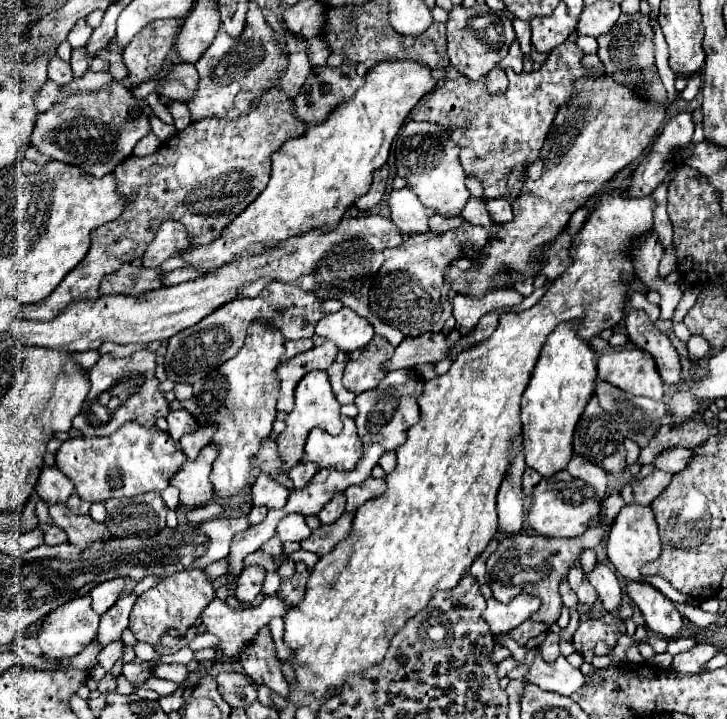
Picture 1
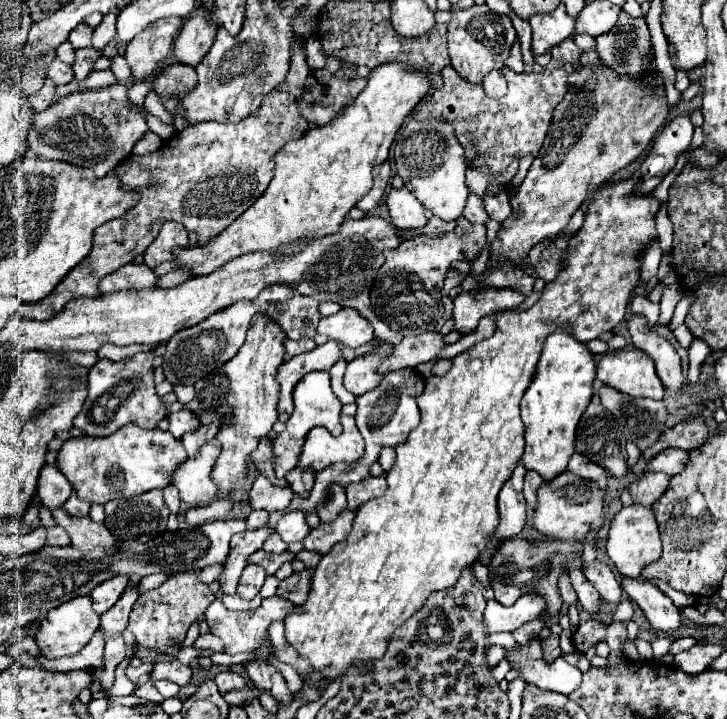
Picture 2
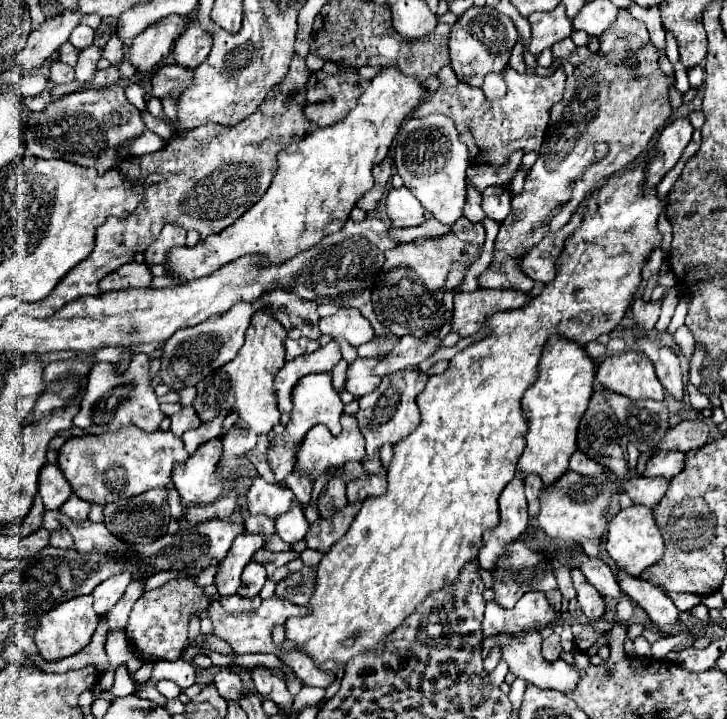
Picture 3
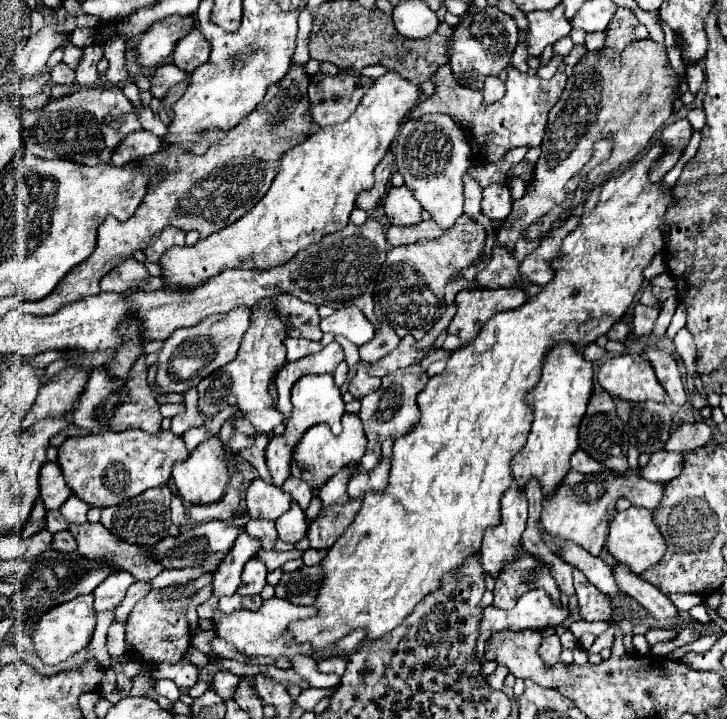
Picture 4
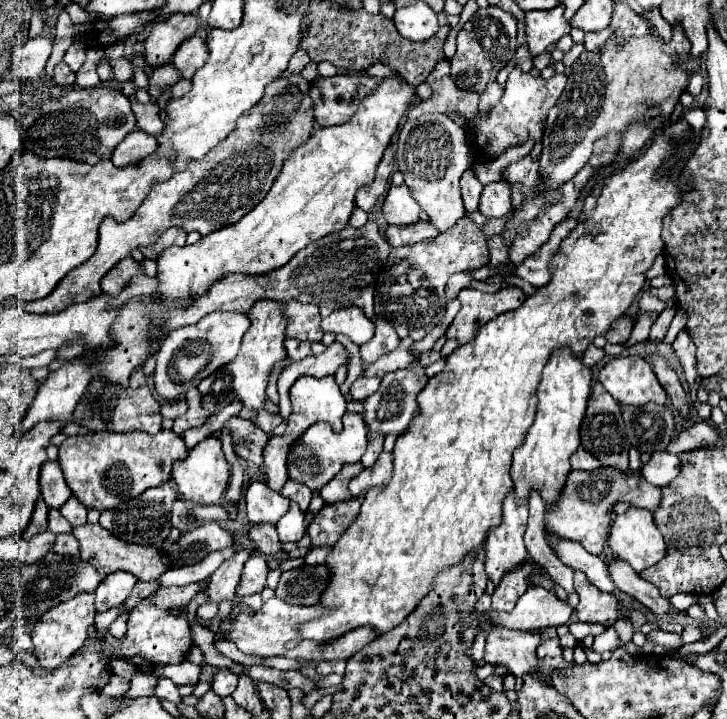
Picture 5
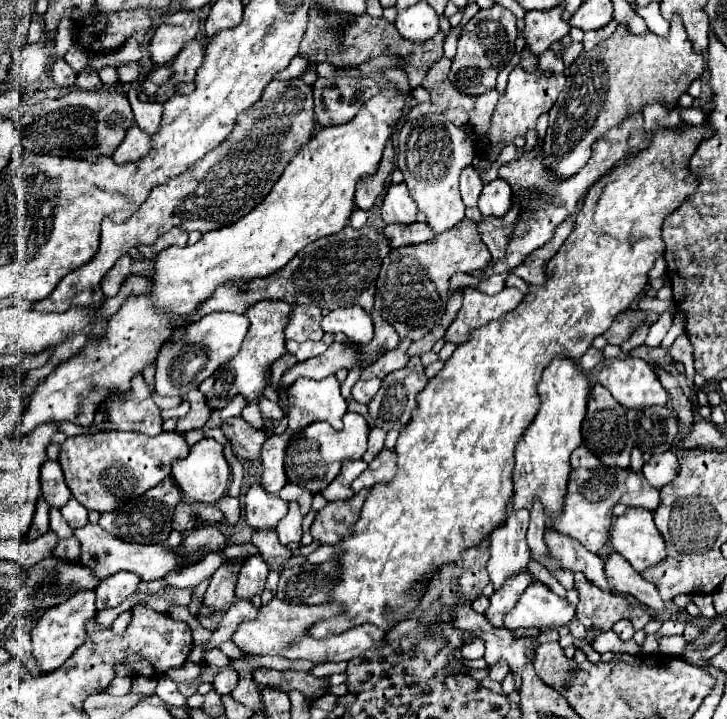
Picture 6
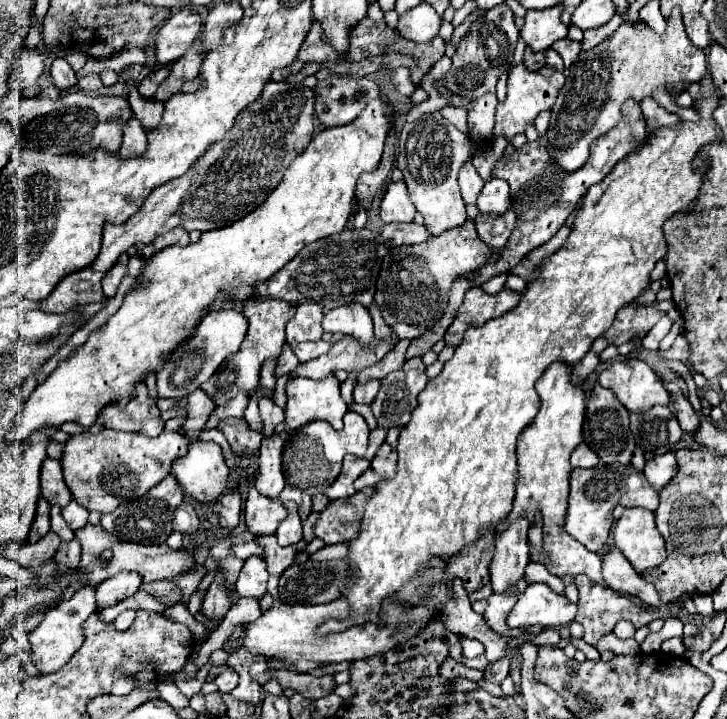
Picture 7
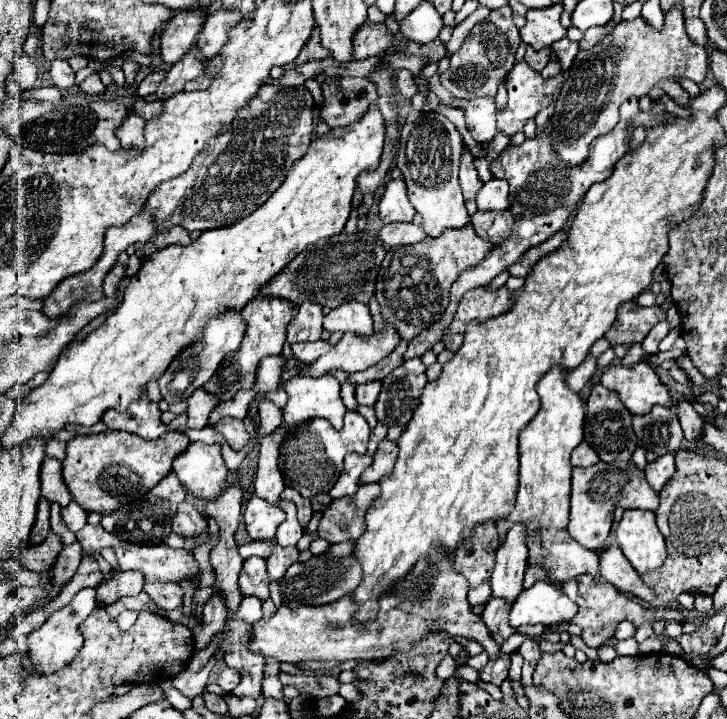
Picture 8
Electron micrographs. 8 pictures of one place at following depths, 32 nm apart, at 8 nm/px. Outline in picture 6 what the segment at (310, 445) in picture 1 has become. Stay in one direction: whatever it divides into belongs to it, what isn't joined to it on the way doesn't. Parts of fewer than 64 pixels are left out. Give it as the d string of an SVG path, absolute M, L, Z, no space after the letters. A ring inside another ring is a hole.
M346 412L344 414L344 428L340 432L332 430L332 426L328 422L314 422L310 426L306 426L302 430L302 436L310 442L318 442L318 450L300 450L300 434L298 438L290 444L290 448L286 450L286 458L284 458L284 468L286 468L286 476L288 476L288 482L294 482L294 484L300 484L304 488L308 488L312 494L318 494L320 490L324 490L340 472L340 466L342 466L342 460L344 458L362 458L364 452L366 452L366 442L368 442L368 424L366 420L356 414L356 412Z

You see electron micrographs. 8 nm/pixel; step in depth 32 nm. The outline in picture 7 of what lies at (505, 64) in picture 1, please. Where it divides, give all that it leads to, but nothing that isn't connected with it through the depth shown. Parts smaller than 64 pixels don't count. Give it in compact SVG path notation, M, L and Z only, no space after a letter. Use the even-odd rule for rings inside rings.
M526 48L524 64L526 64L530 70L542 70L544 64L546 64L546 52L534 52L532 48Z

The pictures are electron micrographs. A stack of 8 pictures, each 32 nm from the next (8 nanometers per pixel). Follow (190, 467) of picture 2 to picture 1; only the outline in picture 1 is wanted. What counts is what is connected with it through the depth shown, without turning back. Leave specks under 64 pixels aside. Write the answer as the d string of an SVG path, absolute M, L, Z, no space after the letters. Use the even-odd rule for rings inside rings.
M210 442L204 450L200 450L196 460L186 460L180 470L172 476L170 484L180 490L180 504L186 508L206 506L214 500L214 488L208 480L212 472L212 464L218 456L218 444Z

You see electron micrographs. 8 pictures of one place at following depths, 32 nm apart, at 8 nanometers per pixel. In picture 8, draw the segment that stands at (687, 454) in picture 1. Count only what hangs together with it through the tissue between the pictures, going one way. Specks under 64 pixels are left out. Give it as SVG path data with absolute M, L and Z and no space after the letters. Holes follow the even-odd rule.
M666 454L666 456L660 456L656 462L650 462L644 472L646 472L646 480L652 486L652 490L660 492L664 488L664 484L672 478L674 470L676 470L674 456Z

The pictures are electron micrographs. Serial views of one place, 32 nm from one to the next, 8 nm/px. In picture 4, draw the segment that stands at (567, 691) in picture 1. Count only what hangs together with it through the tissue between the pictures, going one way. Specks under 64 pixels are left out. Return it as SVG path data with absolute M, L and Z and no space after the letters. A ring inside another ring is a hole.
M500 630L500 632L494 632L488 640L488 658L486 660L496 660L498 664L504 664L510 670L510 674L514 674L516 678L536 680L536 684L540 684L544 688L556 688L558 682L568 682L570 674L568 674L566 664L556 664L554 668L548 668L546 664L540 662L538 646L540 646L540 632L536 632L536 630L522 630L522 632Z

